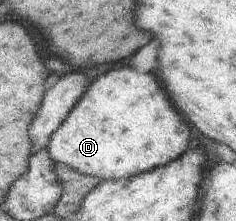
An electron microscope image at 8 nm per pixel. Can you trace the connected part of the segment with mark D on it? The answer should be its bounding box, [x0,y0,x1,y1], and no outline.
[47,66,193,181]

